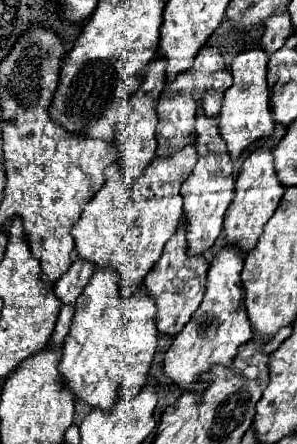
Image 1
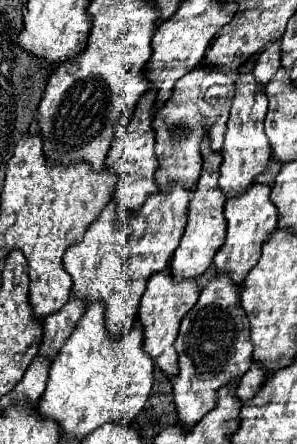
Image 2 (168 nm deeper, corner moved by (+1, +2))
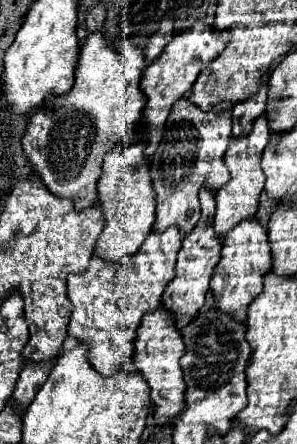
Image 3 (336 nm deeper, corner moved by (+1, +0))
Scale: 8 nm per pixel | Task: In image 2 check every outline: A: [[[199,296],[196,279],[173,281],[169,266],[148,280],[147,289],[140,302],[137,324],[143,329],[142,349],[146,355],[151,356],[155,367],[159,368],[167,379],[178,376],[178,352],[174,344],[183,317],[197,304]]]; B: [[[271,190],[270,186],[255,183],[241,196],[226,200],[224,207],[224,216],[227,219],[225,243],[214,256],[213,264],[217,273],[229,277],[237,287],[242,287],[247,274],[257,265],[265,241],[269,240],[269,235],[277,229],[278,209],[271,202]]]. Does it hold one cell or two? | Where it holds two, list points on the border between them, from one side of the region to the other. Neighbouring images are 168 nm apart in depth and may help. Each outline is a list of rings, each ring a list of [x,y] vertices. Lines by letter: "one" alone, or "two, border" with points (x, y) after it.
A: one
B: one

